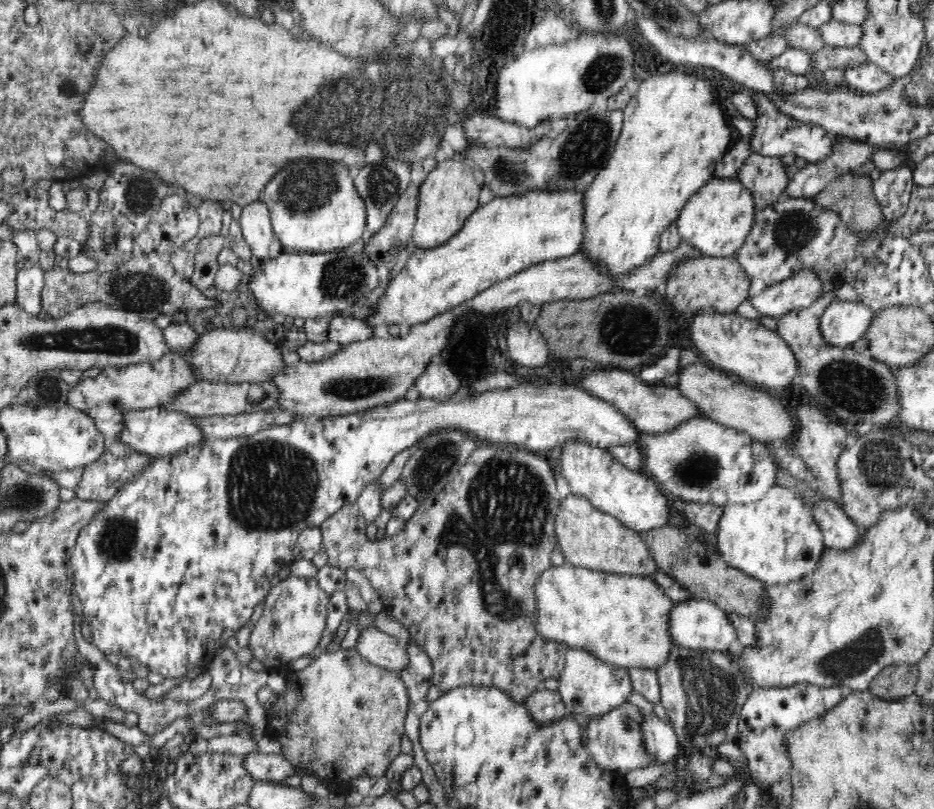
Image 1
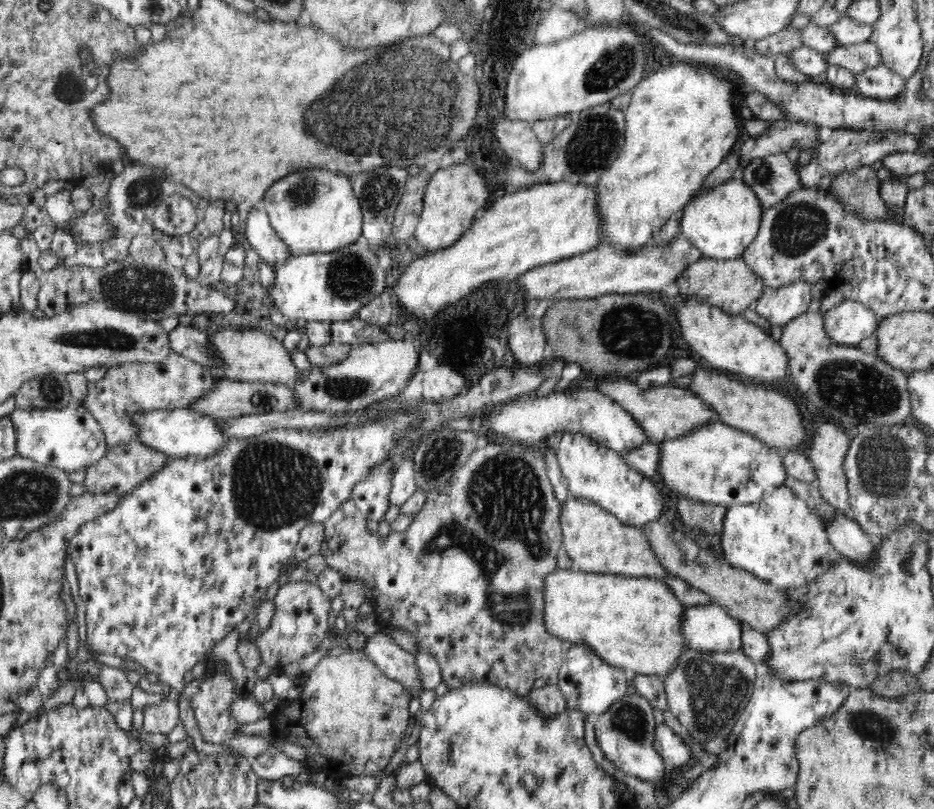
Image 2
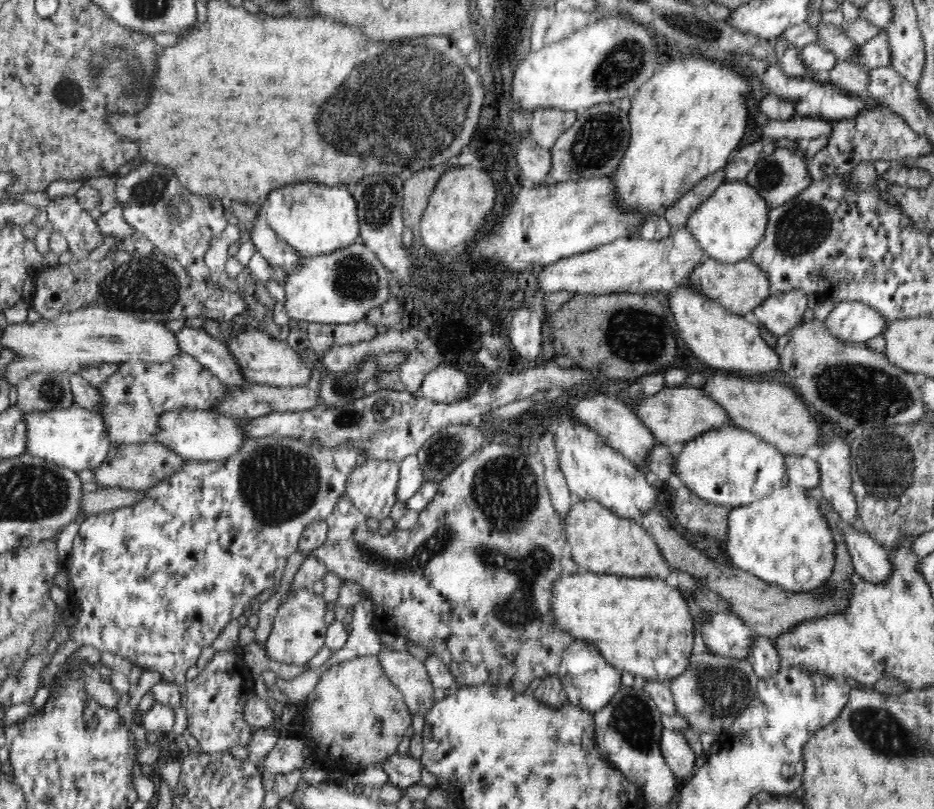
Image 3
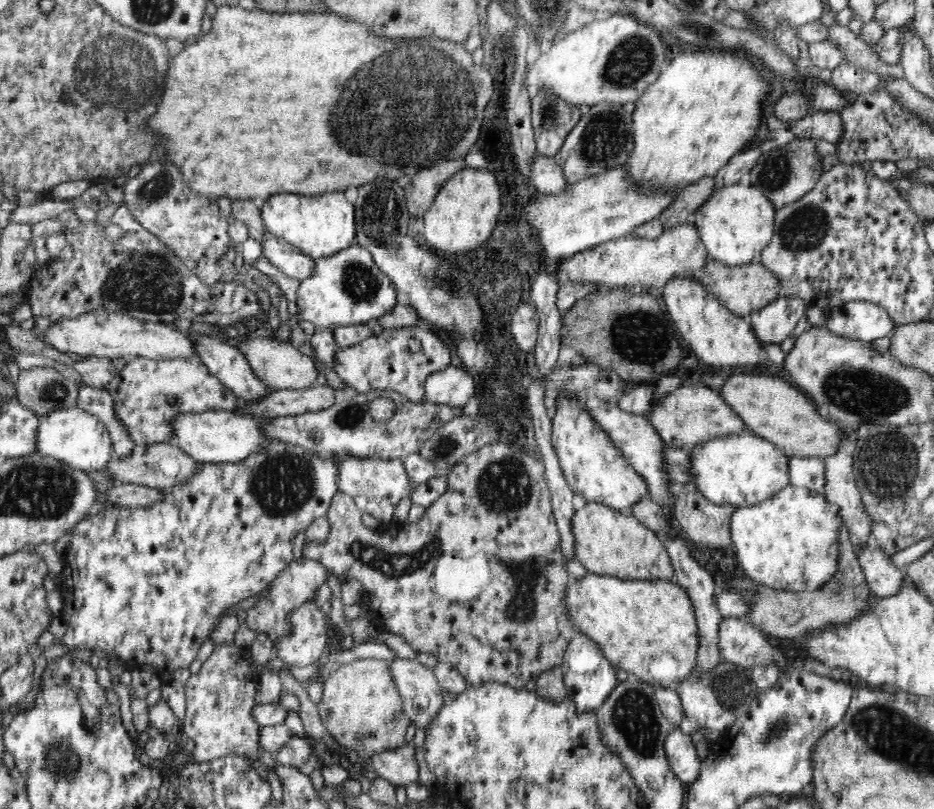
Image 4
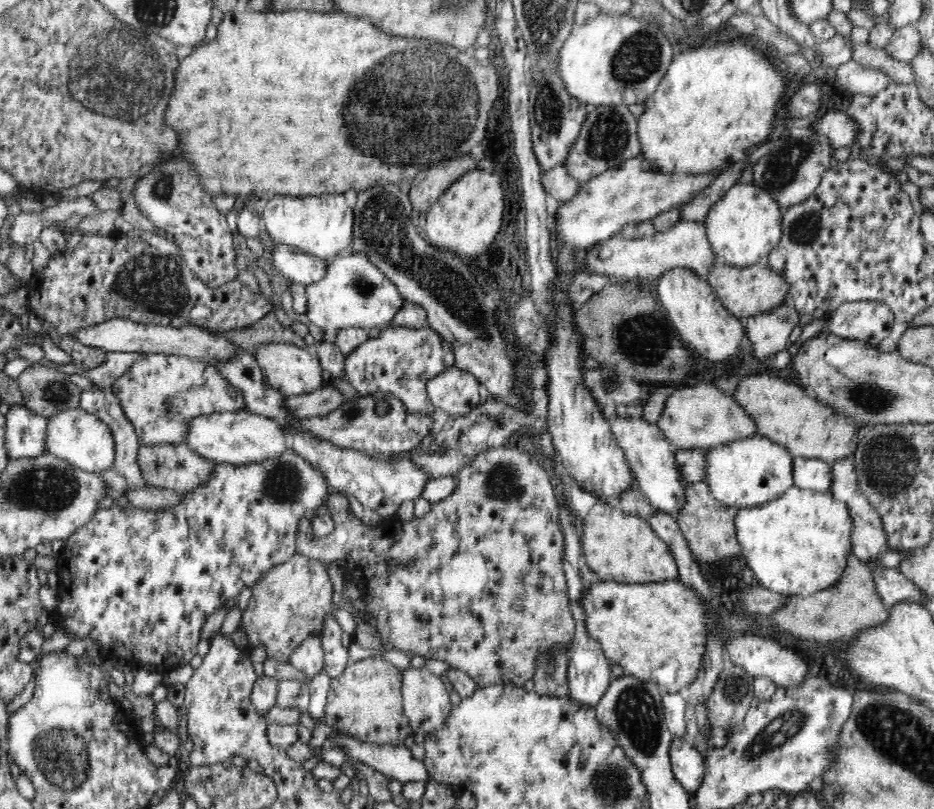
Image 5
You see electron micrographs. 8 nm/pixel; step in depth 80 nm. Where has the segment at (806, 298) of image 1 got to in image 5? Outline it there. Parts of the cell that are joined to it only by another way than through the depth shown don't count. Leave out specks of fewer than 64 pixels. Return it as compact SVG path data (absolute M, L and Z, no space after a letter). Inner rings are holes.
M789 300L768 309L764 313L750 316L746 322L746 332L752 344L752 356L758 360L772 358L789 346L789 336L798 325L800 311Z

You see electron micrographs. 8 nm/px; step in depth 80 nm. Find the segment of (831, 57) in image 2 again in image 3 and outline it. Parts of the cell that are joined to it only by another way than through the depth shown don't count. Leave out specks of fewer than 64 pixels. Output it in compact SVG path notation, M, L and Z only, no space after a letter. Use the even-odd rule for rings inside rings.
M880 32L864 45L858 46L856 52L844 62L853 64L866 72L881 67L891 67L891 56L888 45L885 42L886 33Z

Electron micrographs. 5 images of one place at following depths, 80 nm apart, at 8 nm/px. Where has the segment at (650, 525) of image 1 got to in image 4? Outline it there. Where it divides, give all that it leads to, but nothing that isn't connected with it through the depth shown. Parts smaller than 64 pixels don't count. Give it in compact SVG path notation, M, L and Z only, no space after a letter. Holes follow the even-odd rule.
M559 395L556 413L552 416L552 446L559 458L559 466L574 494L582 495L588 502L604 504L615 511L630 514L631 508L649 498L646 482L632 467L619 448L612 443L606 431L594 422L586 405L576 395Z

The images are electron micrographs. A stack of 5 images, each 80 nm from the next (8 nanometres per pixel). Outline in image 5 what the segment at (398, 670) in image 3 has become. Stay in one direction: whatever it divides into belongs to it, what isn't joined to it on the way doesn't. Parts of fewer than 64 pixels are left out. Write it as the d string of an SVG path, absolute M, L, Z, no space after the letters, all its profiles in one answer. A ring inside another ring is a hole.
M408 666L399 670L399 686L402 691L403 713L414 733L432 733L447 717L450 695L441 677L426 667Z

